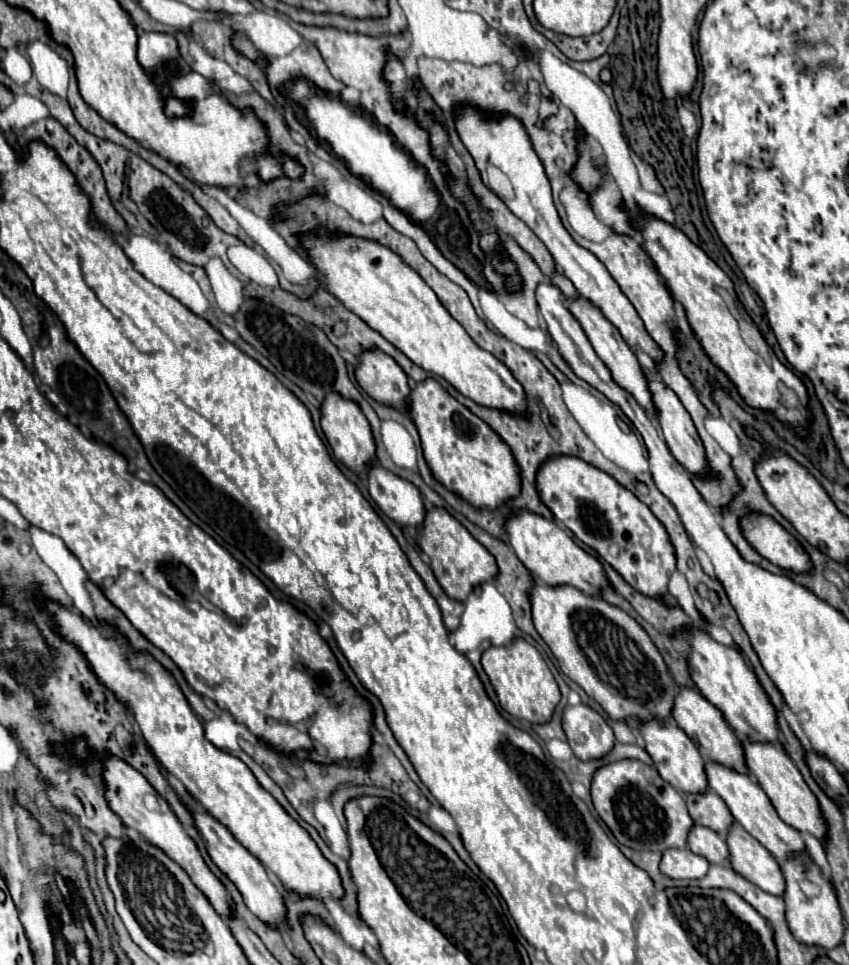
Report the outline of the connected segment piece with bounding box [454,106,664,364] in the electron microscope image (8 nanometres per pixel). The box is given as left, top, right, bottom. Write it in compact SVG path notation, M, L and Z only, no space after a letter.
M470 106L456 110L454 118L456 118L456 132L458 132L460 140L464 142L464 146L468 148L468 152L472 154L472 158L476 160L482 180L488 184L488 174L486 174L488 164L500 168L508 176L508 180L514 188L514 200L504 200L506 206L520 220L524 220L526 226L544 242L544 246L548 248L548 252L552 254L552 258L556 260L560 270L564 270L564 274L568 274L568 278L574 282L576 290L580 290L580 296L586 298L588 302L592 302L620 330L622 338L626 340L626 344L630 348L640 346L640 352L648 354L656 364L662 364L664 352L648 336L642 318L638 316L638 312L634 310L630 300L624 296L620 286L614 282L614 278L610 276L606 266L590 250L578 246L574 242L574 238L568 234L568 230L564 228L560 216L556 214L556 206L552 202L552 190L550 190L550 182L544 174L544 166L542 166L540 158L536 158L536 152L532 150L532 144L528 142L528 134L526 134L524 126L520 126L520 122L516 122L516 118L508 118L508 116L498 116L498 118L488 120L476 108L470 108Z

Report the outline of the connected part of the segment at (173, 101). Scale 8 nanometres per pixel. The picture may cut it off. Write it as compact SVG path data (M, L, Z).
M166 98L166 114L168 116L184 116L184 114L188 114L188 108L178 98Z

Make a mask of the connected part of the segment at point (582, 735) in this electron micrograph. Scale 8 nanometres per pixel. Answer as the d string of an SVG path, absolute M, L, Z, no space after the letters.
M566 706L562 726L576 758L594 760L614 748L614 732L606 720L590 706Z

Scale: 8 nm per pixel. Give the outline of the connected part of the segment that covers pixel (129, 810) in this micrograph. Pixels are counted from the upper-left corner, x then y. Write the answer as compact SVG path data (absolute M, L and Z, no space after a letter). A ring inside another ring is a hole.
M112 758L112 762L108 762L108 760L104 762L104 782L106 782L106 798L110 802L110 808L122 818L122 822L126 826L134 828L136 832L140 832L150 844L158 846L160 850L166 852L168 858L172 858L176 864L180 864L182 870L190 876L190 880L210 900L212 908L222 918L228 918L230 910L232 910L232 900L230 900L230 894L228 894L226 886L208 868L208 864L204 862L196 842L186 834L180 820L176 818L176 814L168 806L168 802L164 802L164 798L160 798L156 794L156 790L152 790L148 780L138 770L132 770L132 766L124 766L124 762L116 762L116 758Z

